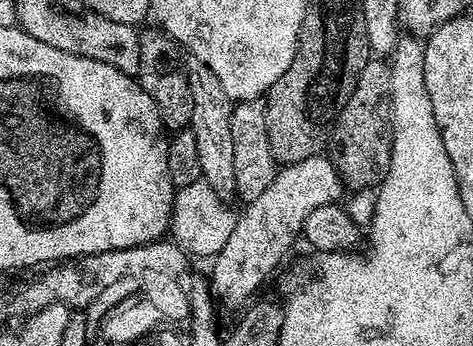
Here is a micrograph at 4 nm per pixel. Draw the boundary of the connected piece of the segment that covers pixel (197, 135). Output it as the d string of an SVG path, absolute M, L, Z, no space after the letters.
M194 57L186 62L188 77L192 80L192 95L194 96L194 112L192 113L191 129L194 140L198 140L198 160L203 181L207 182L221 195L228 196L236 189L234 184L234 139L230 133L230 116L234 105L232 99L226 96L222 84L218 84L218 76L206 68Z

